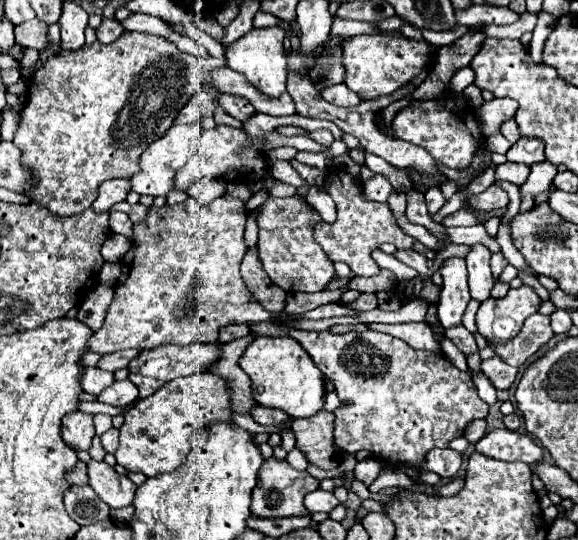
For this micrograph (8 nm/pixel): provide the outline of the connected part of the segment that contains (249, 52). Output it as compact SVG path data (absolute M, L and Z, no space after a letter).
M253 28L247 32L247 36L241 36L235 40L235 44L229 44L225 48L225 60L227 66L239 74L243 74L263 96L279 98L285 92L285 80L287 80L287 60L285 60L285 48L283 48L285 32L281 28Z

